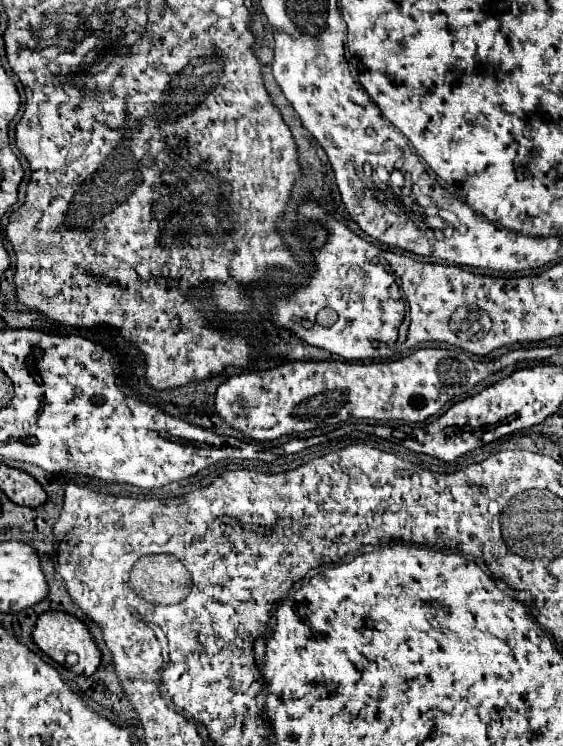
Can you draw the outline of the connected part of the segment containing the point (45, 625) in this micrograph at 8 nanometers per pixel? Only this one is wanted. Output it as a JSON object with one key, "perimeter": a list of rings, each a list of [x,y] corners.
{"perimeter":[[[53,610],[53,612],[41,614],[39,620],[37,620],[37,626],[35,626],[35,632],[33,632],[33,640],[35,640],[35,644],[37,644],[49,658],[53,658],[53,660],[59,662],[59,664],[65,664],[65,656],[67,656],[69,652],[75,652],[75,654],[79,656],[79,662],[77,662],[75,666],[71,666],[71,670],[73,670],[75,674],[91,676],[91,674],[97,670],[97,666],[101,664],[101,650],[97,648],[93,636],[91,636],[91,632],[89,632],[89,628],[85,626],[83,620],[79,620],[77,616],[71,616],[71,614],[67,614],[67,612],[55,612],[55,610]]]}

